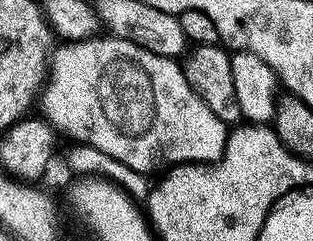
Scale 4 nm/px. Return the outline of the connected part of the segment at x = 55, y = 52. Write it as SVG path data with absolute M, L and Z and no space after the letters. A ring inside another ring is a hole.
M96 35L87 38L85 41L68 40L68 45L63 43L56 44L52 50L51 60L49 62L49 89L51 85L51 114L49 120L51 126L55 129L56 134L72 137L70 140L75 143L86 143L97 147L97 151L105 151L105 155L109 155L113 159L117 159L121 163L125 163L125 167L129 167L133 171L144 175L152 175L158 169L163 169L166 165L191 165L187 167L202 167L220 161L225 151L225 143L229 139L229 127L221 119L217 119L217 115L213 115L213 111L209 111L209 107L205 107L205 103L195 94L193 87L189 87L189 83L185 79L180 62L170 57L162 57L153 51L149 51L145 47L141 47L137 43L128 41L122 35L116 37L103 37L104 35Z

